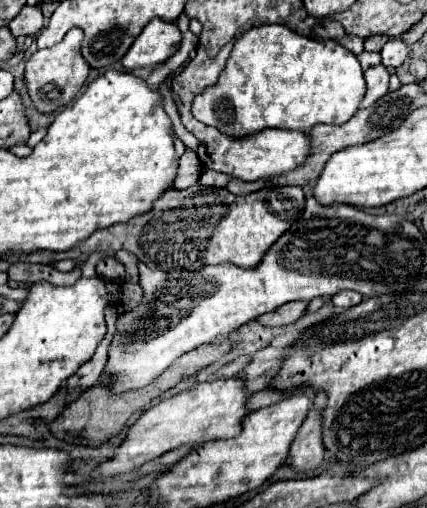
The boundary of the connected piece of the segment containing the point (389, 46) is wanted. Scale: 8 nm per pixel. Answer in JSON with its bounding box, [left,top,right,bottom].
[381,38,411,66]

